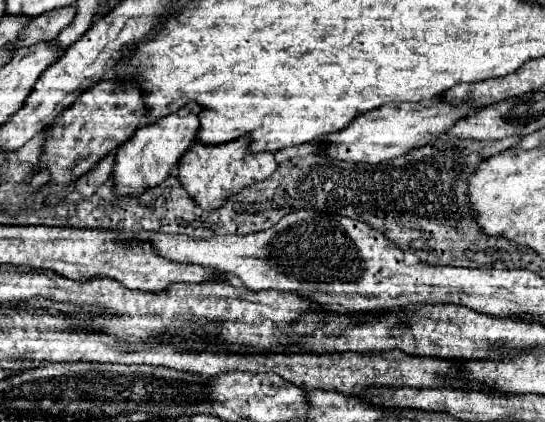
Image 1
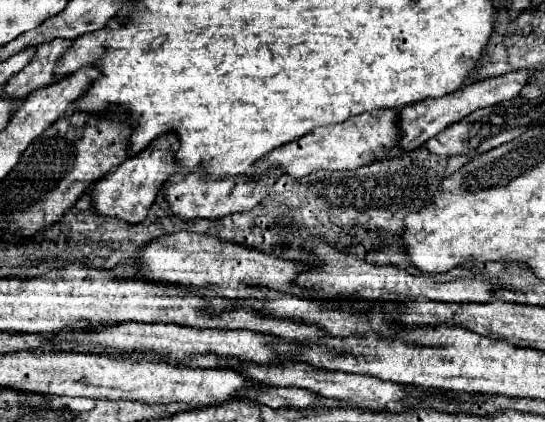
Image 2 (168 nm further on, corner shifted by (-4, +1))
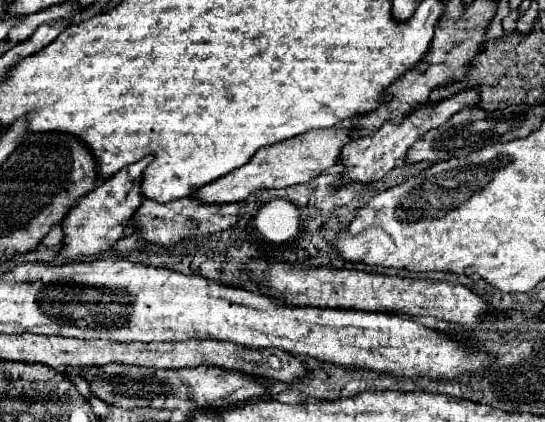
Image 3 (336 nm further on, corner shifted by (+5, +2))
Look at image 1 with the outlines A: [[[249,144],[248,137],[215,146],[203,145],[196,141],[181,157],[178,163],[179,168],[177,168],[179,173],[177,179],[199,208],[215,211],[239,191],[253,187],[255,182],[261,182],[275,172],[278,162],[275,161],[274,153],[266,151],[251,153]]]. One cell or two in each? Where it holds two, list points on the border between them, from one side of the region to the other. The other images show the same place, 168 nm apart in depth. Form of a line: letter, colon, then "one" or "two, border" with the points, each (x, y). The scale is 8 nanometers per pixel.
A: one

